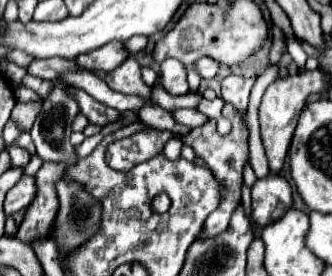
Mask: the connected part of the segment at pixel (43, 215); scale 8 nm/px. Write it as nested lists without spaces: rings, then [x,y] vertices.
[[[45,161],[35,175],[37,193],[31,205],[25,209],[23,221],[19,225],[19,239],[23,243],[31,243],[35,239],[43,239],[49,235],[57,211],[57,193],[55,181],[61,177],[63,167],[51,161]]]

